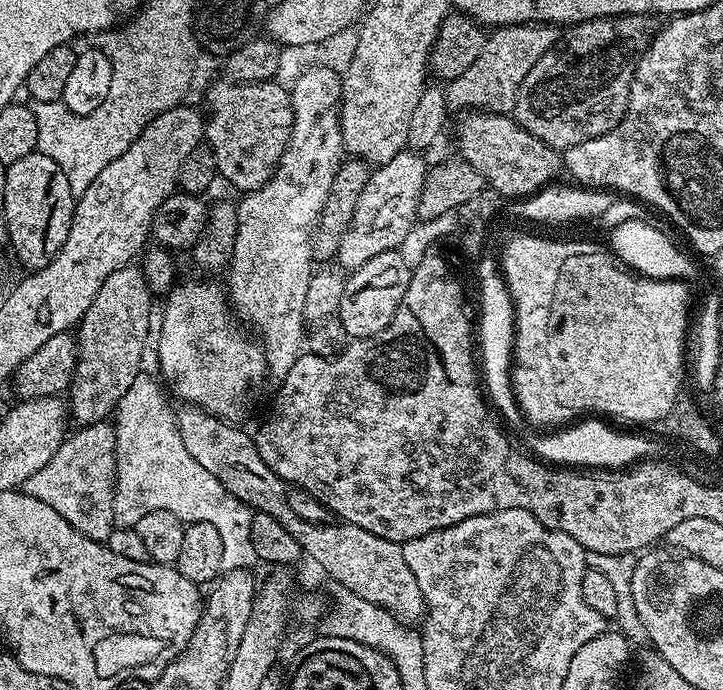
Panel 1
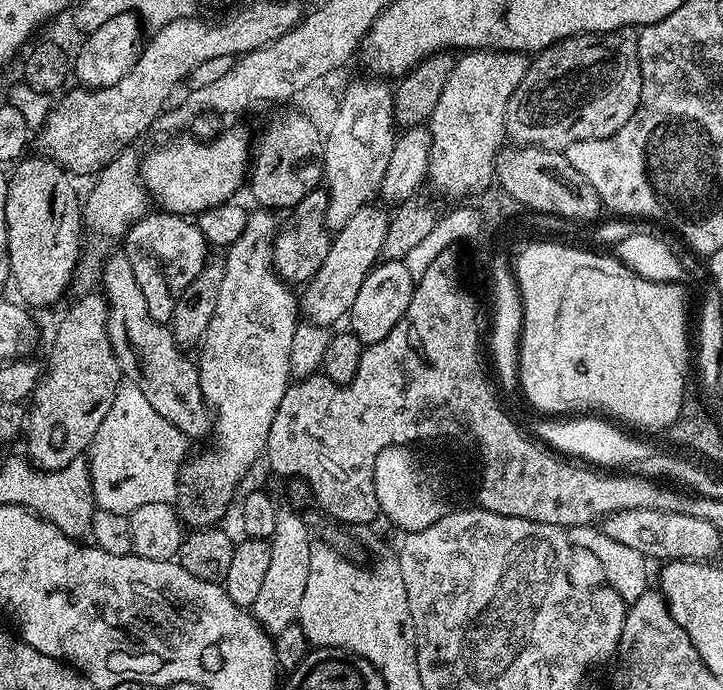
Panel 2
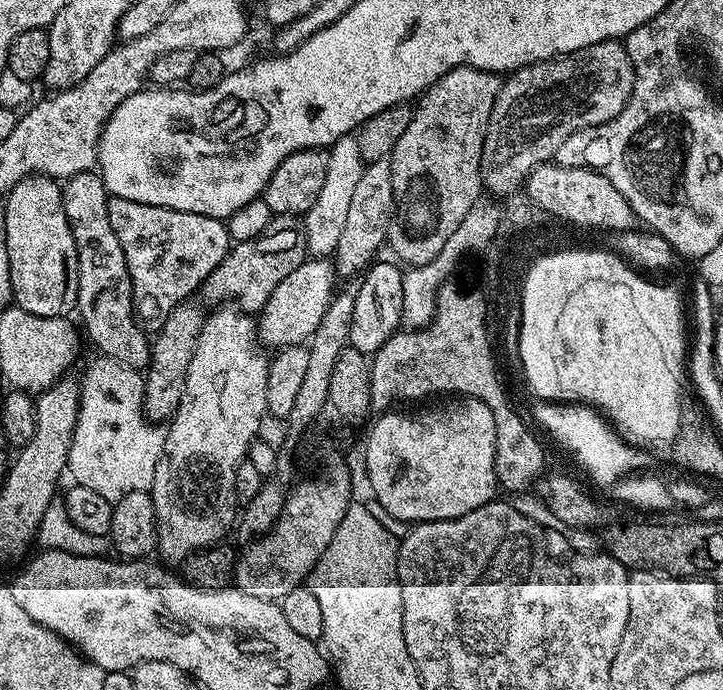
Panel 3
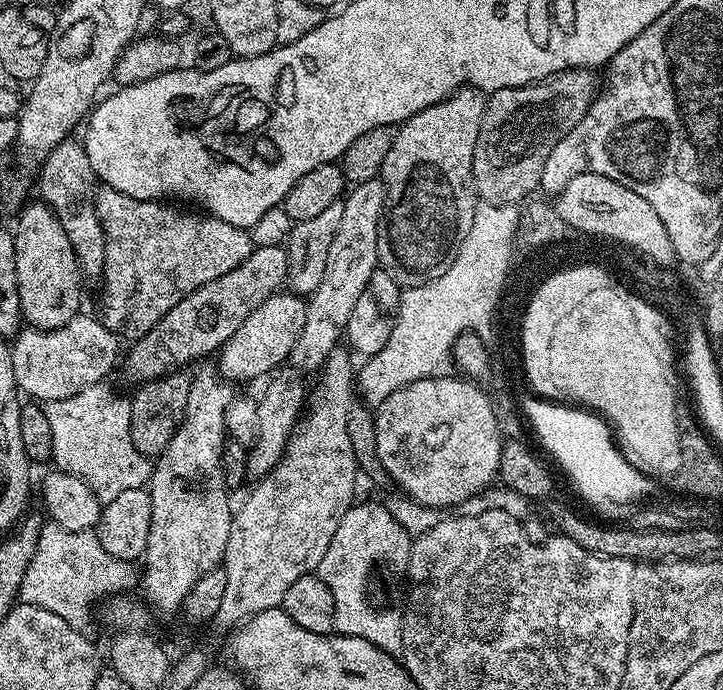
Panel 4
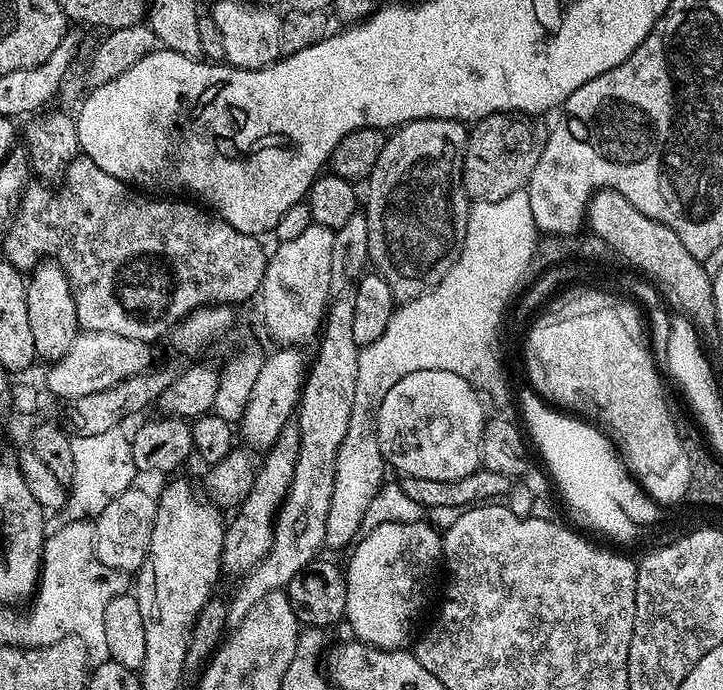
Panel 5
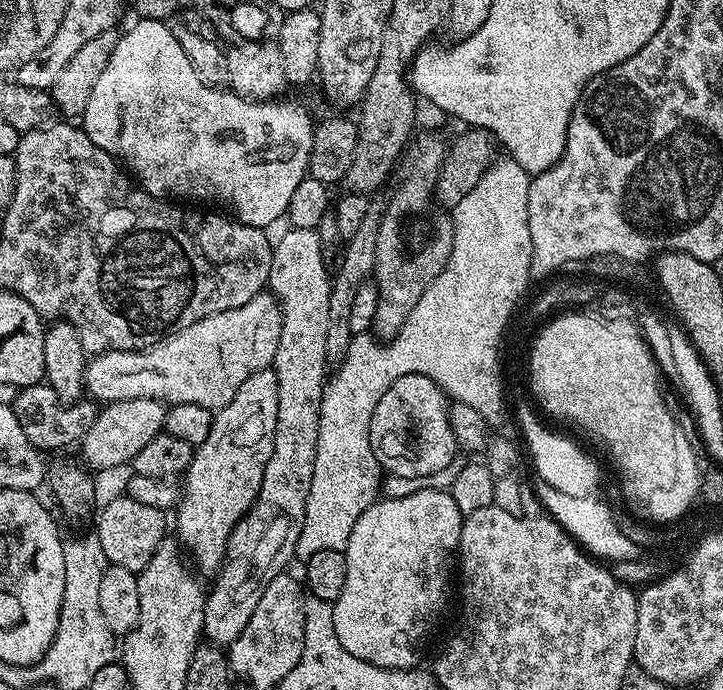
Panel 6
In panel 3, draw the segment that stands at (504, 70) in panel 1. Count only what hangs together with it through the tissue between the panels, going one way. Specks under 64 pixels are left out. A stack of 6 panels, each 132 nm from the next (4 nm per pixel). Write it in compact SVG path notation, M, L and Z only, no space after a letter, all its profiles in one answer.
M465 66L447 72L437 84L433 84L419 97L410 126L406 128L406 134L398 138L398 146L394 146L390 157L394 202L386 244L389 249L392 247L393 254L397 256L393 257L401 265L415 266L438 258L438 254L442 254L442 246L450 242L450 234L454 234L462 218L470 214L470 206L481 199L484 179L480 173L480 159L484 149L484 135L501 83L497 73Z

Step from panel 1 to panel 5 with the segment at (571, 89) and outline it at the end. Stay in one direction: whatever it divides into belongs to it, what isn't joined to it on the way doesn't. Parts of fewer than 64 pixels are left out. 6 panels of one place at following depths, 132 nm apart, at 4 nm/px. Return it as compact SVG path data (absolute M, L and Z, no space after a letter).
M496 112L493 116L483 116L471 125L462 162L462 182L465 192L473 201L498 202L510 194L521 191L527 185L530 174L534 174L534 166L538 166L538 158L542 158L542 150L548 141L549 125L544 125L540 120L543 119L533 118L528 114Z

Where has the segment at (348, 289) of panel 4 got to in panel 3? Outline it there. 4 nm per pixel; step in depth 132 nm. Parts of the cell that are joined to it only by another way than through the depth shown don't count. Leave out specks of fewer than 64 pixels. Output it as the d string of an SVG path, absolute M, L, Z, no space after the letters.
M383 160L367 165L362 178L358 178L358 187L354 190L345 229L342 230L342 239L339 240L334 253L337 277L355 277L357 274L363 273L377 259L376 251L380 247L382 249L385 247L388 238L388 224L392 220L393 202L391 163Z

